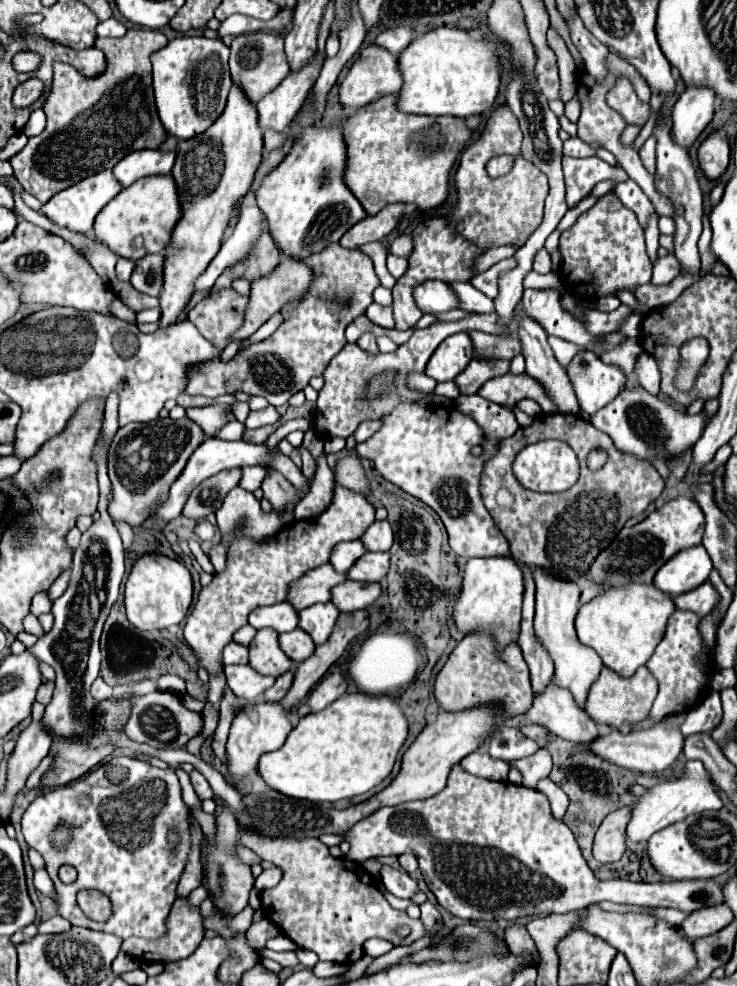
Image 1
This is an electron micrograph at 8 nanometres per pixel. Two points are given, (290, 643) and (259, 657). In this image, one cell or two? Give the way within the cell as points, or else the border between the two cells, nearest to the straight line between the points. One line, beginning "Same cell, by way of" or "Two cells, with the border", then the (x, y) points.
Two cells, with the border (279, 634), (279, 643), (281, 651), (284, 651), (284, 654), (288, 656), (290, 660), (293, 660), (296, 664)

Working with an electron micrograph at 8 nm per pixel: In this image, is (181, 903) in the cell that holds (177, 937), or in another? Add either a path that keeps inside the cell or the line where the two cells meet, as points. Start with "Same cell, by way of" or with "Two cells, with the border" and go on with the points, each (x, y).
Same cell, by way of (174, 920)

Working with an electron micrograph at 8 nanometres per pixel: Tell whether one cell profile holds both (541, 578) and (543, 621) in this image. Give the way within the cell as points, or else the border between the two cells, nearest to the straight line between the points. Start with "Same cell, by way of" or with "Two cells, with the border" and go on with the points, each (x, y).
Same cell, by way of (541, 600)

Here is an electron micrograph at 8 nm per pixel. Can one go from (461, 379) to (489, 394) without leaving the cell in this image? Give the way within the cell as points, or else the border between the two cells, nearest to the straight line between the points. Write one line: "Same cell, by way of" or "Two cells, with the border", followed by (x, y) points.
Two cells, with the border (478, 393), (481, 387), (484, 384), (486, 384), (486, 382), (488, 382), (489, 380), (509, 373)

